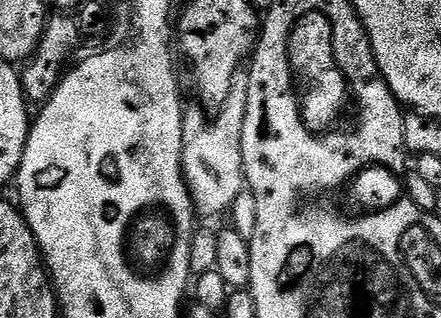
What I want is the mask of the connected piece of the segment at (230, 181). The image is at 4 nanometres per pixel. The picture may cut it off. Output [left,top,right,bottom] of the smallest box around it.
[182,77,248,216]

